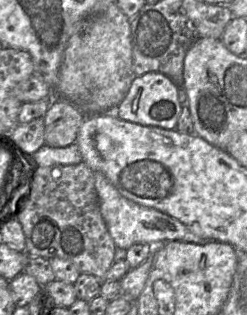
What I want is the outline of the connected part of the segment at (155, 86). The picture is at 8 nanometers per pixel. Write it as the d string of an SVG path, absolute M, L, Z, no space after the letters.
M147 72L135 76L125 98L115 108L115 114L122 120L144 126L157 126L163 129L176 129L182 110L178 97L178 85L160 72Z

